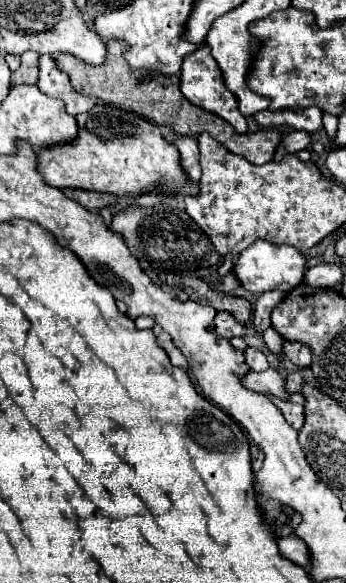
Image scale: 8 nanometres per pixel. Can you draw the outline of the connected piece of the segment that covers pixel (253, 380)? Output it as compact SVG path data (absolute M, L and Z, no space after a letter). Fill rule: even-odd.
M267 369L263 373L249 371L247 375L243 375L241 383L245 383L245 387L255 391L255 393L273 393L279 399L287 399L289 397L285 393L285 387L283 387L283 377L275 369Z

